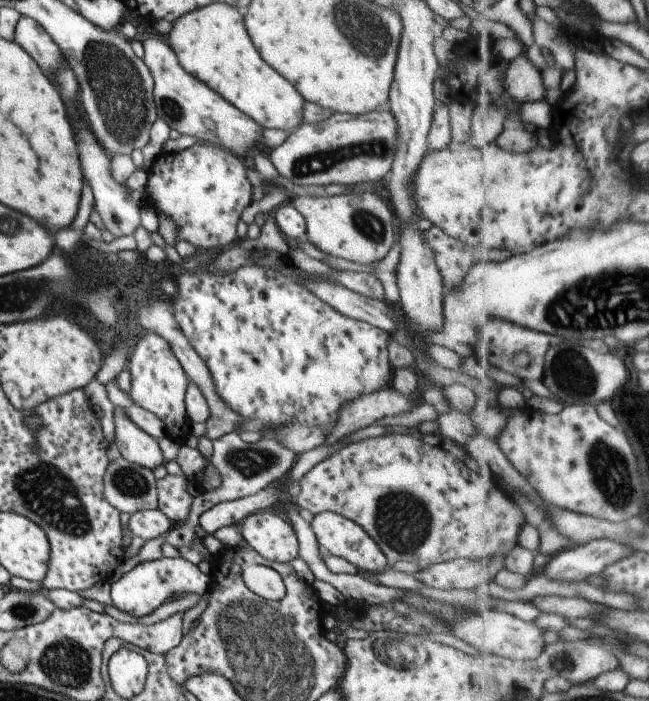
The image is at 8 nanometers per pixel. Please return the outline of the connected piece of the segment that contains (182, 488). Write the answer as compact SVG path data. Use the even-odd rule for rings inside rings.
M166 474L157 480L158 509L172 522L182 522L189 517L193 498L186 488L186 480L180 476Z

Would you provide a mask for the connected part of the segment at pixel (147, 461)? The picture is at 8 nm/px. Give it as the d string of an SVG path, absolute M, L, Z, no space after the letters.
M114 406L114 444L120 454L131 463L152 471L158 464L165 466L158 441L138 428L120 406Z

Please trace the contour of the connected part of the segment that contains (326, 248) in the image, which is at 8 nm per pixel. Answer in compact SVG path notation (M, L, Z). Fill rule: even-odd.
M348 191L327 197L296 196L290 203L306 220L307 240L328 256L371 264L374 260L382 261L395 243L394 225L397 219L386 202L372 192Z

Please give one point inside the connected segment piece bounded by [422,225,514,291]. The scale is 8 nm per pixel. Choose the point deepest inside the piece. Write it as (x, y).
(453, 259)

